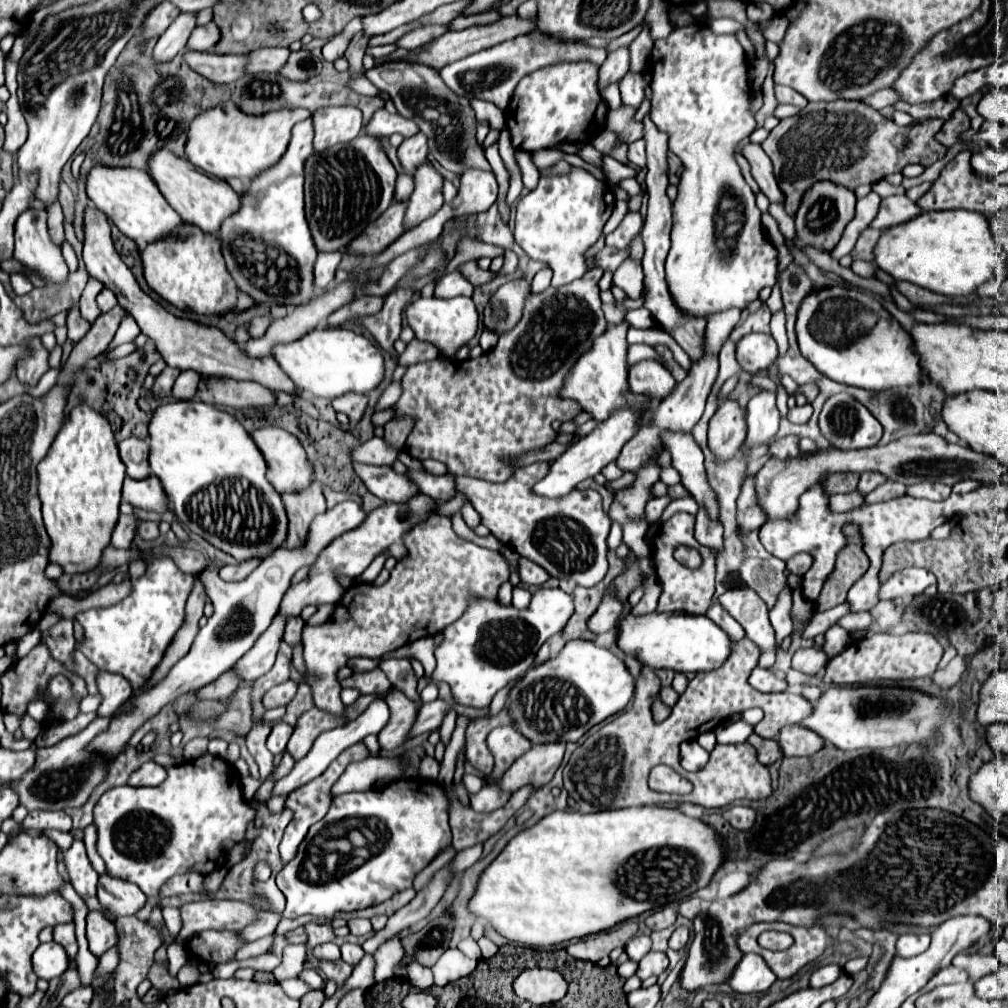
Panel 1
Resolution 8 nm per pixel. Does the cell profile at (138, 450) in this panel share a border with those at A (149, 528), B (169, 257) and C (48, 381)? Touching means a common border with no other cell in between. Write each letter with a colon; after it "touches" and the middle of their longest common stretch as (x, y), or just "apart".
A: apart
B: apart
C: apart

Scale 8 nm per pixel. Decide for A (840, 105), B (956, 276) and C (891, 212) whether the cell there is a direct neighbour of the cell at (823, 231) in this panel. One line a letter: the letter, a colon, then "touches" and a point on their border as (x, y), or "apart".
A: touches (817, 182)
B: apart
C: apart

